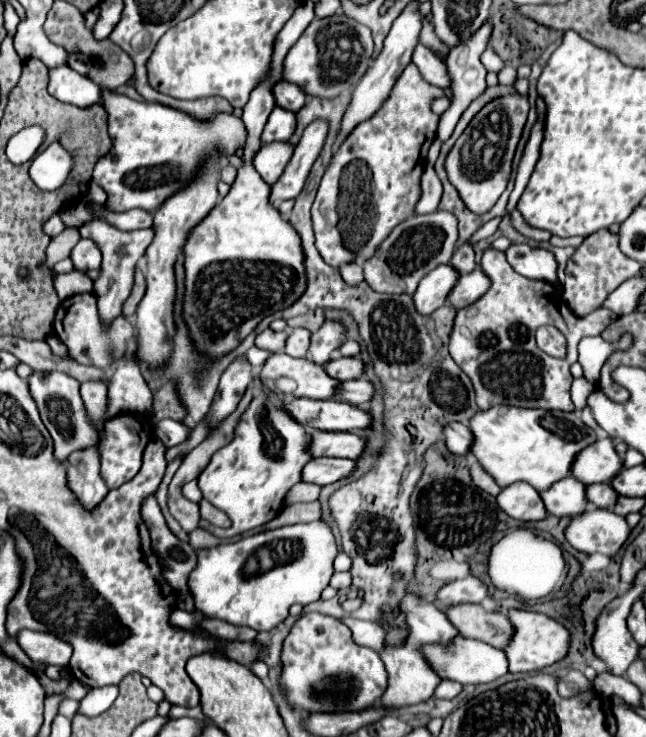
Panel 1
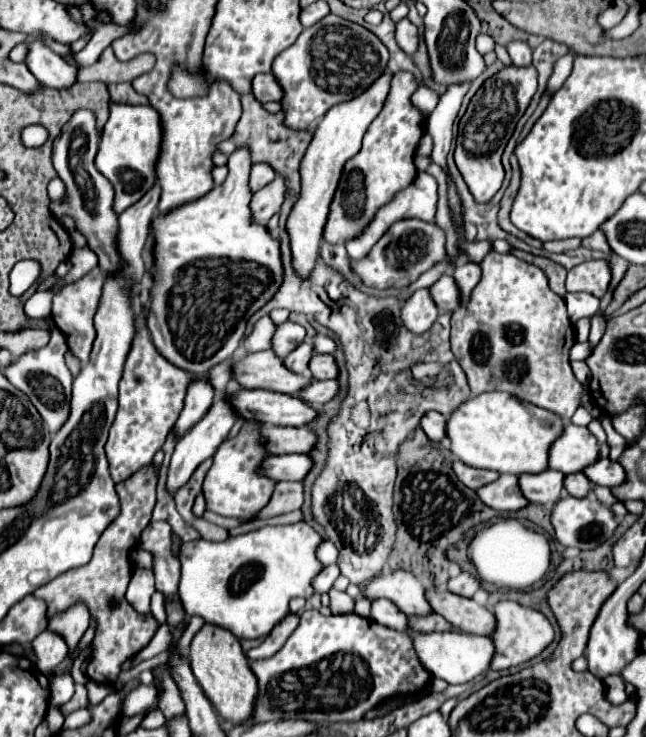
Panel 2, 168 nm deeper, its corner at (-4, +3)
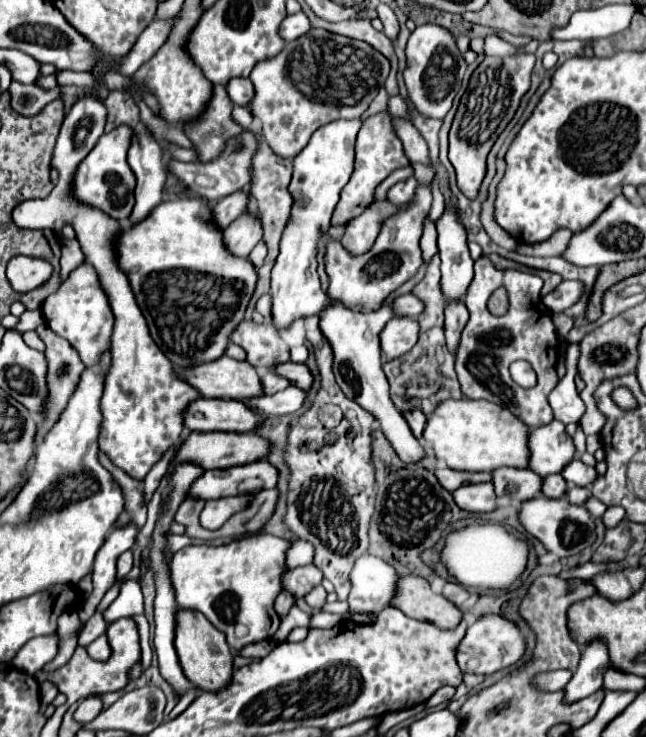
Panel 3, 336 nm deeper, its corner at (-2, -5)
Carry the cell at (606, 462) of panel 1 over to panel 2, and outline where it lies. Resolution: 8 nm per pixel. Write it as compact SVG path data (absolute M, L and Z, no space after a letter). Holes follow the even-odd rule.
M572 423L564 425L564 433L548 449L548 467L564 475L582 471L598 459L598 441L586 429Z

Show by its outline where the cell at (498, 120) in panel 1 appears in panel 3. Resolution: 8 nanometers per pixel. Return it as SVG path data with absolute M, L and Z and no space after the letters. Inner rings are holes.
M534 55L516 57L486 57L474 71L468 87L468 95L460 101L452 129L450 129L450 149L448 159L456 169L456 179L460 191L468 199L476 199L486 177L486 157L494 147L498 135L512 121L520 107L522 97L530 89L530 75L534 67Z

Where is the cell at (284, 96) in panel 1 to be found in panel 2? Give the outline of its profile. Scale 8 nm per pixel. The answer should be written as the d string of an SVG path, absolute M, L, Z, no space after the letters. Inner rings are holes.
M262 73L262 75L256 75L256 77L252 79L252 95L254 95L254 99L258 99L260 103L280 101L280 99L282 99L282 89L280 89L280 85L276 83L274 75Z

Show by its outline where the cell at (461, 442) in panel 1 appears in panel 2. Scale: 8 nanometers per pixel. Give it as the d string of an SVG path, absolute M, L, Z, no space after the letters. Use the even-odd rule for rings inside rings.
M428 411L420 419L420 427L432 441L440 441L446 437L446 417L440 415L438 411Z

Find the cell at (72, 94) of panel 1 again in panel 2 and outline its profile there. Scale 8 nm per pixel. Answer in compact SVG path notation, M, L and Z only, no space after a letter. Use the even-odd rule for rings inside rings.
M34 39L26 41L26 45L28 53L24 63L42 85L64 89L76 83L76 69L68 65L60 55L56 55L50 47Z

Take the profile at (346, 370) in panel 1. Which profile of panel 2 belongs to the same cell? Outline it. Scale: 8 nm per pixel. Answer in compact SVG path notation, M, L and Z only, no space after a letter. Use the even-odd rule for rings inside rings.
M314 355L312 361L308 363L308 369L314 379L324 381L324 379L336 379L338 367L334 363L332 355Z

